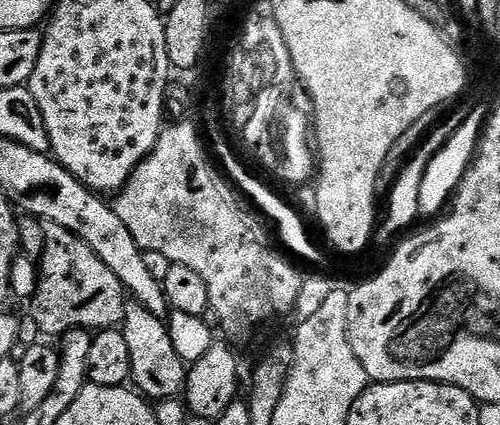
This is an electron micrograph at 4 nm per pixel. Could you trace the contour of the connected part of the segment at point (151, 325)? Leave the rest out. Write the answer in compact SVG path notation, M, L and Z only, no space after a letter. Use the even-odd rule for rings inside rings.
M128 302L124 305L122 331L130 349L131 383L152 402L179 397L186 388L189 365L178 358L178 350L174 350L174 342L170 342L165 317L150 314L146 306Z

